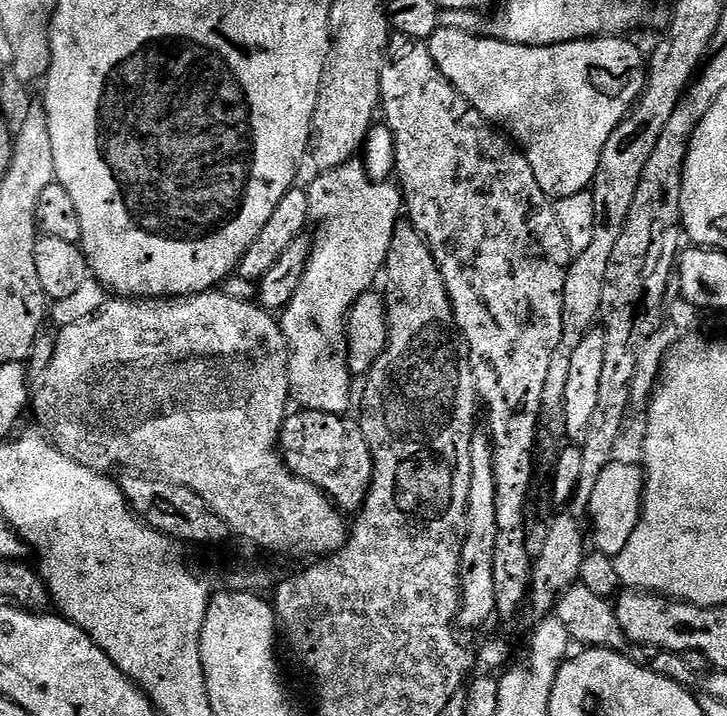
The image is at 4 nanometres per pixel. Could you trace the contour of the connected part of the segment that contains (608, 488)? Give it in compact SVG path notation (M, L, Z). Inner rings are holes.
M613 462L602 470L598 483L594 486L594 494L590 498L588 515L590 517L590 540L595 551L615 558L626 550L626 542L630 542L630 534L640 521L640 511L644 505L644 473L632 464Z

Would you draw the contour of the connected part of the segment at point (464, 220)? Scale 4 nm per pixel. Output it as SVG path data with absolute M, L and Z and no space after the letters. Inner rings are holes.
M400 42L387 53L382 74L380 75L380 108L382 120L387 125L394 138L396 147L395 179L406 205L406 216L421 237L426 239L426 247L436 259L442 278L446 282L448 297L454 310L456 327L460 329L464 342L468 346L468 357L476 383L476 395L482 405L482 412L488 415L487 435L492 441L492 457L494 458L494 482L496 483L496 502L498 504L498 539L494 542L494 598L497 613L502 617L512 616L521 607L525 607L528 599L528 581L532 578L533 553L528 553L528 490L532 484L532 463L536 460L536 428L541 427L540 411L542 410L542 390L546 387L546 378L550 375L550 361L554 359L554 350L562 342L562 294L566 286L566 274L572 264L574 255L572 247L566 242L566 234L562 234L562 226L558 222L556 205L548 199L548 195L538 186L538 178L534 178L534 170L530 170L530 162L524 153L516 147L507 135L501 134L487 118L474 110L472 103L450 83L438 70L434 58L430 54L427 43Z

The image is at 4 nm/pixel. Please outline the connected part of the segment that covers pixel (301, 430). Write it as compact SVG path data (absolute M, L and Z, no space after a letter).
M311 410L296 411L300 412L293 411L285 415L284 424L280 427L284 464L295 476L309 480L314 487L325 492L341 512L359 513L363 509L364 500L368 497L368 488L372 484L372 455L370 446L366 446L366 438L360 429L359 419L352 417L351 420L351 415L348 414L330 414Z

